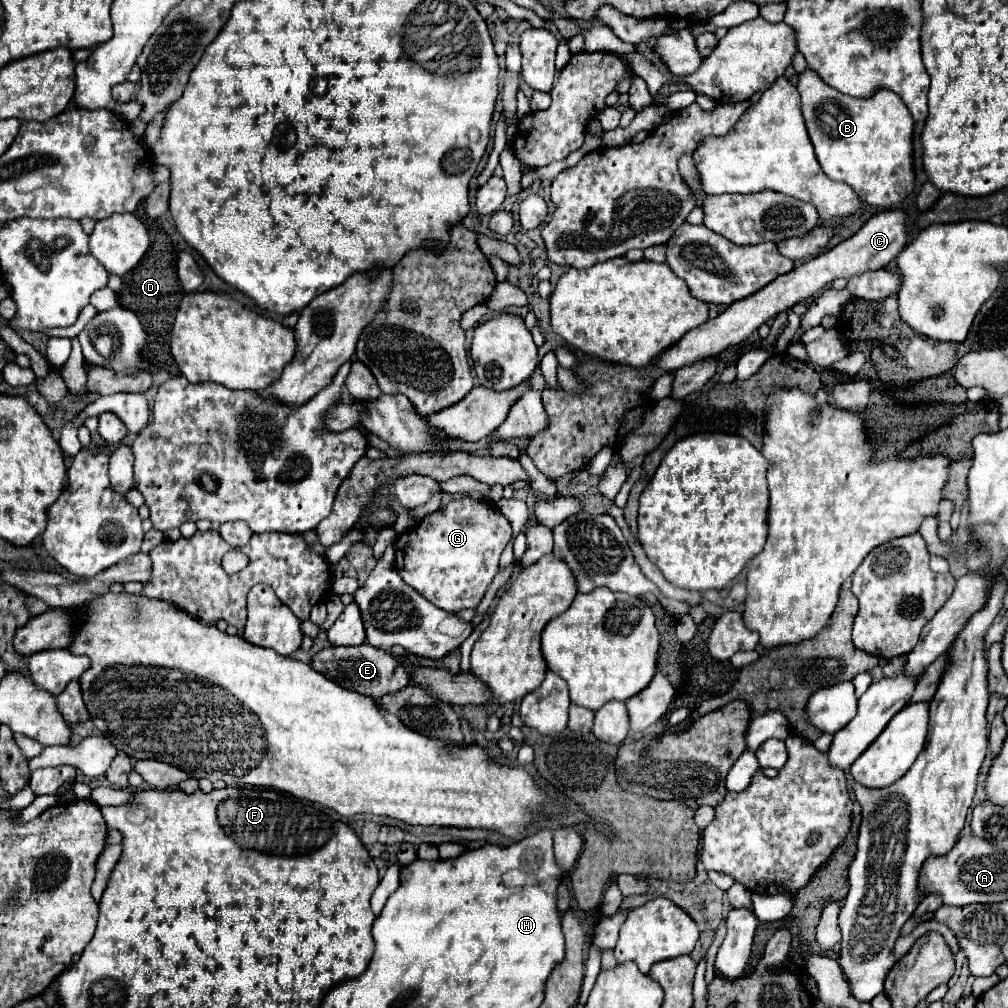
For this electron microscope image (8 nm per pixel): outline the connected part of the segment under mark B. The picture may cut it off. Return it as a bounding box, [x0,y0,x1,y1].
[797,68,913,208]

